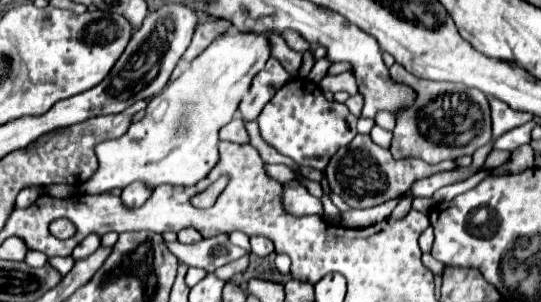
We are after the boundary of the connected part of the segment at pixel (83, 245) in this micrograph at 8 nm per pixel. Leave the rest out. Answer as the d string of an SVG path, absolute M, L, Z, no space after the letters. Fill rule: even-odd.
M96 234L86 236L86 238L80 242L80 246L76 246L76 248L74 248L72 256L74 256L74 260L88 258L88 254L94 254L98 246L100 246L100 236L96 236Z

